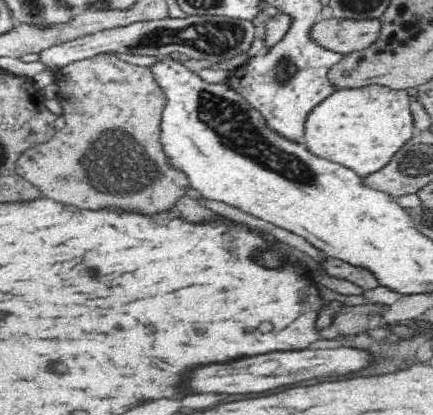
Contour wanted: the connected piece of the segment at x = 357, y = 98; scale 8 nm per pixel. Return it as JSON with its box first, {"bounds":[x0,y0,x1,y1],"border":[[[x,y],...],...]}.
{"bounds":[304,84,416,178],"border":[[[376,84],[334,91],[320,105],[316,105],[307,117],[304,145],[312,154],[338,162],[364,178],[384,168],[416,134],[411,100],[407,90],[393,90]]]}

